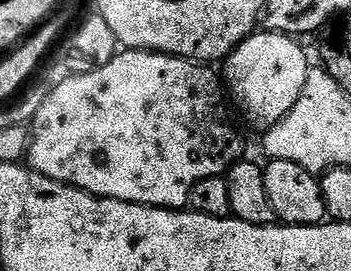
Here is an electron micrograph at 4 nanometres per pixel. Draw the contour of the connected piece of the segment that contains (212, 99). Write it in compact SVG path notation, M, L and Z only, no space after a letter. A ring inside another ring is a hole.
M124 49L123 51L117 52L114 59L110 59L110 63L106 63L106 67L98 67L98 71L90 71L86 75L68 75L60 81L51 90L50 88L44 94L44 102L42 107L38 107L38 115L32 118L30 122L30 136L28 138L28 152L26 154L27 164L32 168L35 173L41 173L44 177L49 177L55 181L61 181L63 185L72 185L75 189L81 189L86 191L90 195L95 197L105 197L106 199L114 199L115 201L125 201L126 203L134 203L135 205L152 205L156 209L170 209L173 211L180 211L188 205L190 199L190 191L194 191L194 187L198 183L202 183L202 179L210 179L211 177L222 177L227 174L228 170L236 164L237 161L241 160L242 154L240 153L244 149L244 145L240 142L240 137L236 134L234 126L228 122L228 113L224 110L224 97L226 101L226 93L222 88L221 78L218 76L217 70L209 67L207 64L198 61L187 61L184 57L174 57L167 53L149 53L147 49Z

